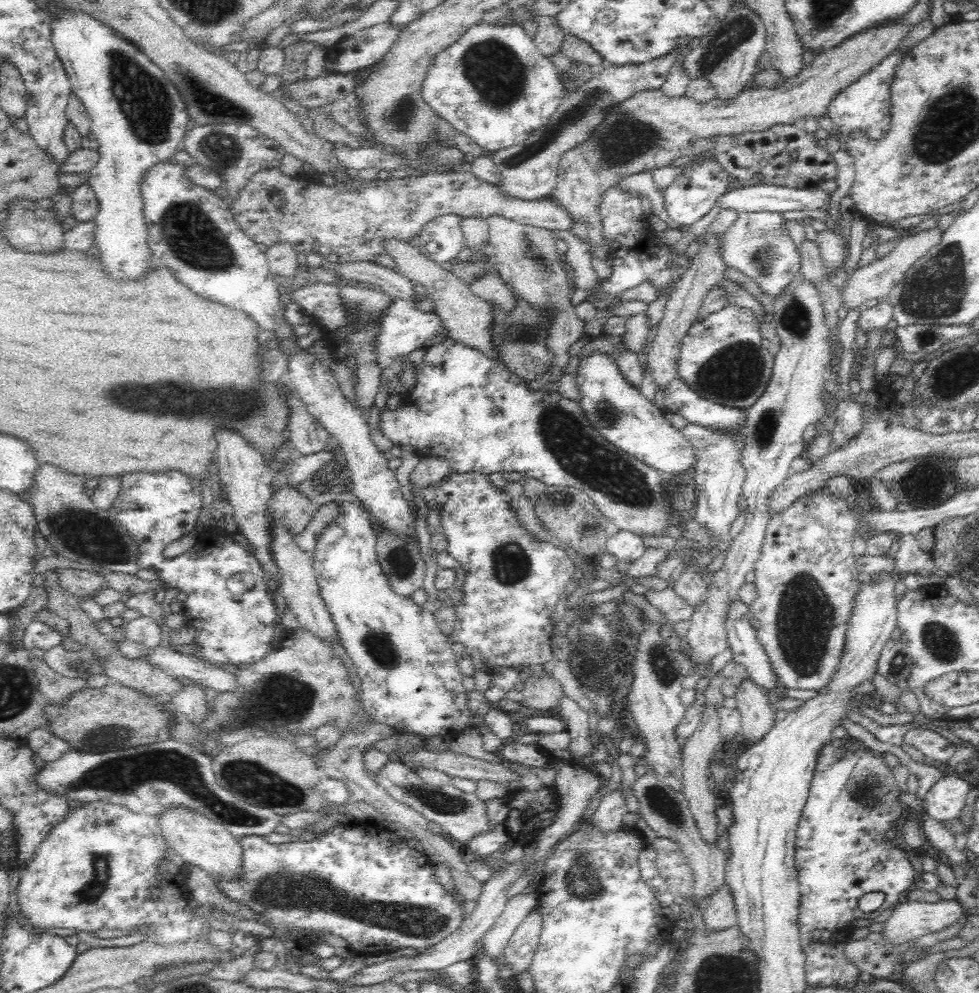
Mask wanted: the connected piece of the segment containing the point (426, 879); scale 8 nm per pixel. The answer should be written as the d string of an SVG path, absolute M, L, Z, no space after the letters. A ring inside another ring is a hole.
M357 822L349 827L332 828L324 832L324 835L320 838L308 842L297 841L276 844L270 843L264 836L246 834L246 836L238 837L238 843L240 843L240 848L242 849L242 870L238 872L236 880L216 879L218 881L216 885L218 890L228 899L252 909L252 912L258 916L254 921L274 931L274 936L270 938L280 939L280 937L284 936L286 939L294 941L303 951L309 952L317 944L326 944L339 938L347 943L347 946L354 954L363 956L376 953L389 954L401 948L426 949L435 946L438 942L450 936L450 934L456 933L463 921L462 904L458 903L452 894L447 893L444 887L438 883L438 879L434 875L434 864L422 851L408 847L405 840L396 836L394 831L389 831L387 828L378 830L378 828L374 828L368 823Z

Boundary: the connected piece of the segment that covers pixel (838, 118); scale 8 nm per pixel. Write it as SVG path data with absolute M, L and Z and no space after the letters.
M896 50L882 59L868 74L865 74L852 86L844 88L838 96L833 98L826 109L827 116L833 120L833 126L846 135L853 130L862 130L864 134L881 139L890 130L890 86L894 77L894 68L902 60L903 53Z

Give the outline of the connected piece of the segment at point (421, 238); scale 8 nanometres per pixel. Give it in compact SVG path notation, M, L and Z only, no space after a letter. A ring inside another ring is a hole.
M446 214L428 222L415 241L420 252L441 266L456 261L464 247L461 220L461 216Z

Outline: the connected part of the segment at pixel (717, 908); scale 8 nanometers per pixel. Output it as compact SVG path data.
M726 883L714 890L714 894L710 897L710 904L703 912L708 931L725 930L738 923L734 900L731 888Z

